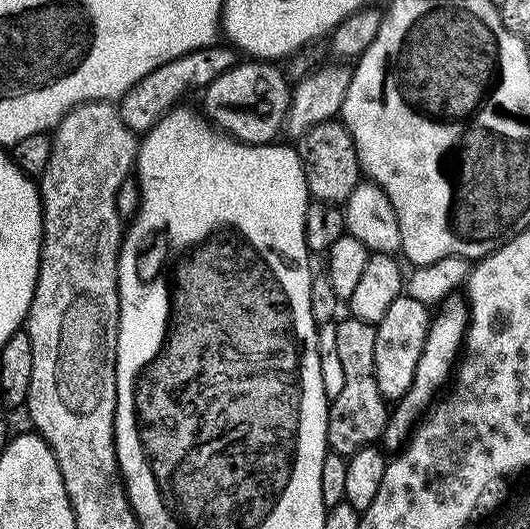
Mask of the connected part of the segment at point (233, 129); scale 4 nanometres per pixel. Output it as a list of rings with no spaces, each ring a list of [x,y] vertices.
[[[237,62],[233,68],[226,70],[208,87],[203,89],[205,117],[221,132],[229,135],[234,140],[241,140],[243,144],[266,144],[277,139],[276,131],[281,131],[285,116],[288,115],[288,106],[292,98],[290,80],[284,77],[284,72],[272,62]]]

